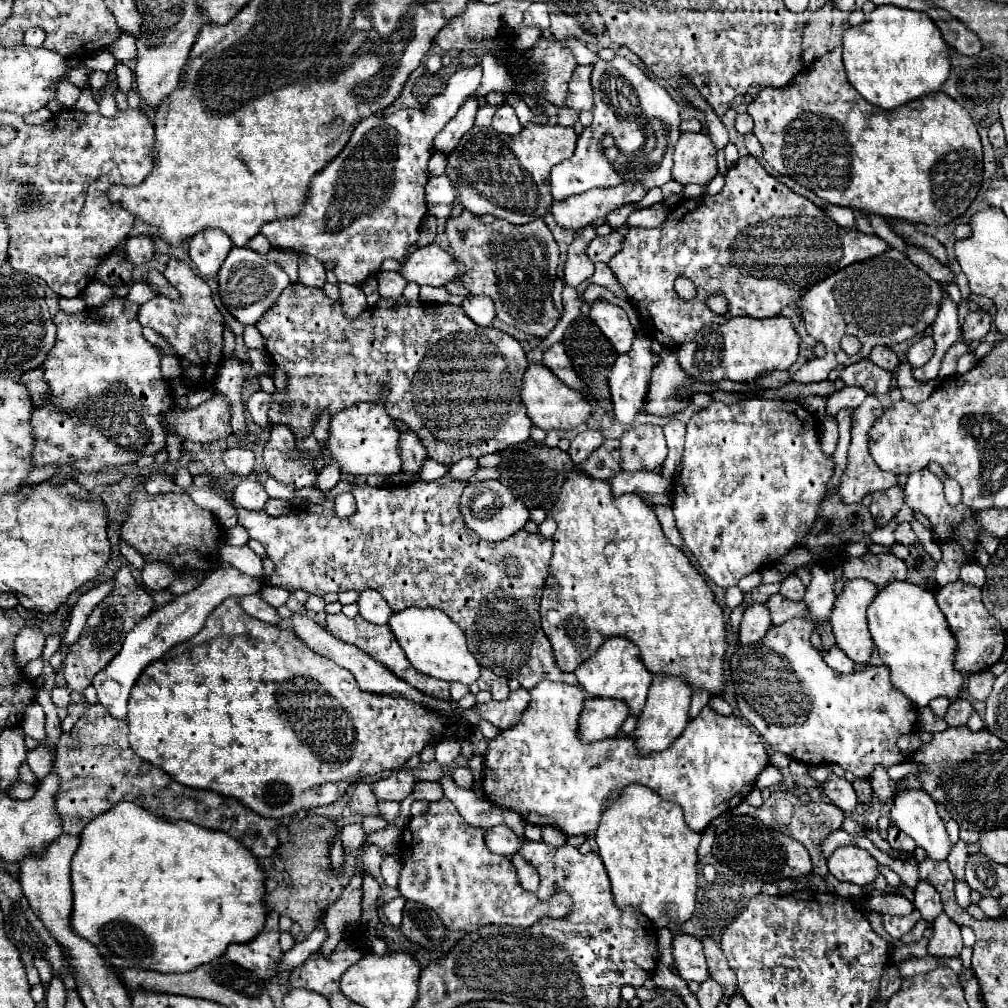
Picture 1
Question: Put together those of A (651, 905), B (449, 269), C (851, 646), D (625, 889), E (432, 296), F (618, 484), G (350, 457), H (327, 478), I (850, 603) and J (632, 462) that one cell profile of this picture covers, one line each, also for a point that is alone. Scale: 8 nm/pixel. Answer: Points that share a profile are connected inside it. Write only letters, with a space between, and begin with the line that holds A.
A D
B
C I
E
F
G
H
J

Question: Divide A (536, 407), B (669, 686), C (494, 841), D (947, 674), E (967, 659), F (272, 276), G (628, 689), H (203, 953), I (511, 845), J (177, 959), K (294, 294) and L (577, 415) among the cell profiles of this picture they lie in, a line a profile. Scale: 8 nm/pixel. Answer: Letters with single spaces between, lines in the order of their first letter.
A L
B
C I
D
E
F
G
H J
K

